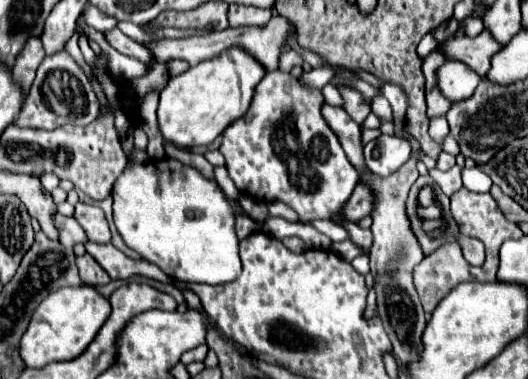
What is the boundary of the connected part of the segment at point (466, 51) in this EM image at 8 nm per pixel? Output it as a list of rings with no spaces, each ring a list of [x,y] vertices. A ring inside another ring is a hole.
[[[484,31],[474,39],[456,37],[438,47],[438,51],[446,59],[456,59],[466,63],[480,77],[484,77],[484,73],[490,69],[490,57],[498,49],[500,45],[496,45],[496,41],[492,41],[492,37],[488,37]]]

